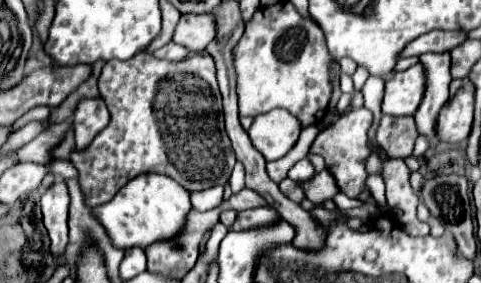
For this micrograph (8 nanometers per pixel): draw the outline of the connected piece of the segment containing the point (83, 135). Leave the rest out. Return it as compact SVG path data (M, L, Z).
M103 97L79 99L71 119L75 129L77 149L85 149L93 141L93 137L105 127L105 123L109 123L109 111Z

